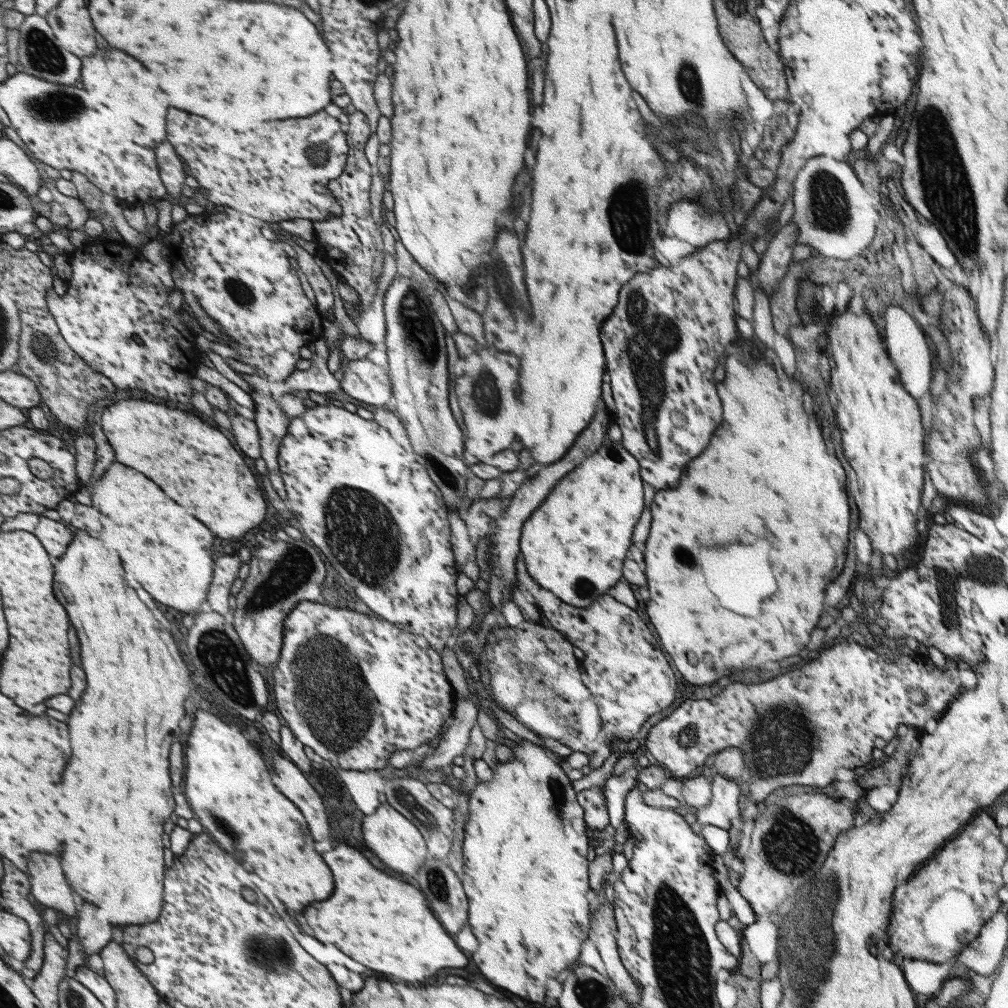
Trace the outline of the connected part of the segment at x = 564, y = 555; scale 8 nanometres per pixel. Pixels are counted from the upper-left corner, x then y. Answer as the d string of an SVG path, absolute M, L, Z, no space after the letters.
M606 434L596 454L584 459L523 522L520 548L526 560L528 575L545 591L555 593L560 600L574 607L584 608L596 602L608 589L623 579L623 566L628 560L626 552L632 544L634 526L644 512L642 468L634 456L626 452L620 441L611 441Z

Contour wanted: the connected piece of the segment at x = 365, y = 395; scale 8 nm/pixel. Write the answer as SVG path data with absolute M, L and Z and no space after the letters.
M364 357L343 362L345 377L343 389L352 398L376 407L390 407L393 398L392 383L382 366Z

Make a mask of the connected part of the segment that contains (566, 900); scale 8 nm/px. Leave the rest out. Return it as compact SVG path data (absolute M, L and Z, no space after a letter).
M504 739L508 745L509 755L512 759L508 762L499 762L496 771L493 771L492 781L478 783L476 788L472 790L466 797L468 802L468 812L470 812L469 821L466 821L464 828L464 872L466 878L462 879L463 889L467 894L469 902L468 922L474 936L478 938L478 952L474 952L474 962L478 964L478 968L482 970L482 974L496 986L506 988L508 992L526 998L530 1002L542 1002L546 998L546 980L548 978L558 978L558 972L566 970L568 966L578 962L580 956L580 948L582 942L588 940L591 932L591 916L590 904L588 904L588 836L586 836L586 814L583 812L583 807L578 801L578 793L572 790L570 780L564 774L562 766L558 766L556 762L552 762L548 758L548 754L538 748L538 746L523 739L522 743L511 743Z

